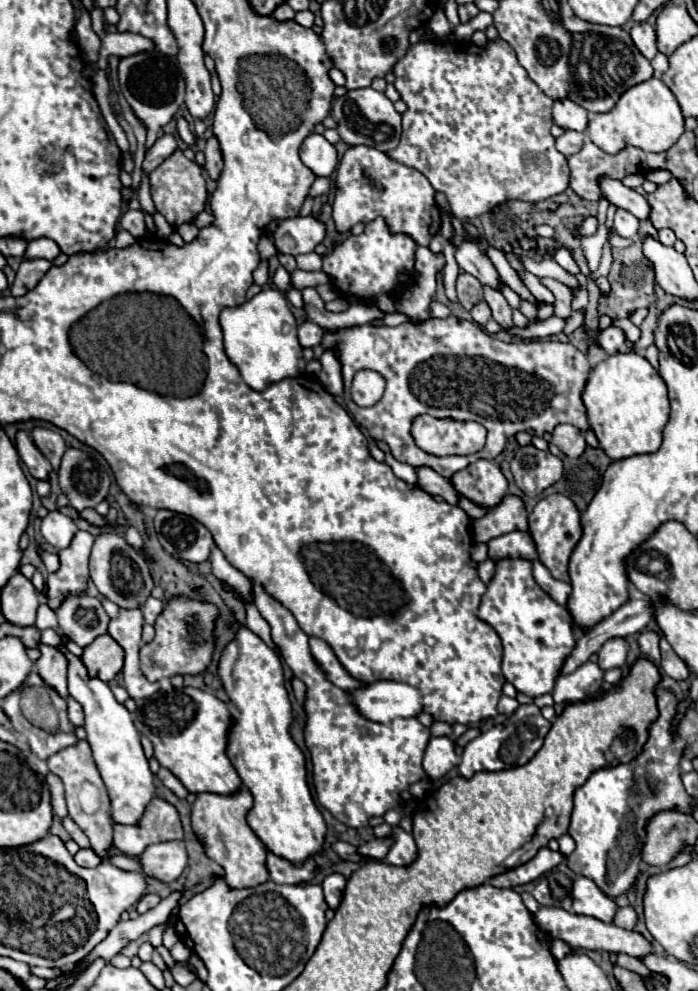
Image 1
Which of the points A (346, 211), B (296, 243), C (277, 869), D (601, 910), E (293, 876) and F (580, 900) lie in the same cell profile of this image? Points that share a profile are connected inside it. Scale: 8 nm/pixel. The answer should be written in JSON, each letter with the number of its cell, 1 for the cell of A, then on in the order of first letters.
{"A":1,"B":2,"C":3,"D":4,"E":3,"F":4}

